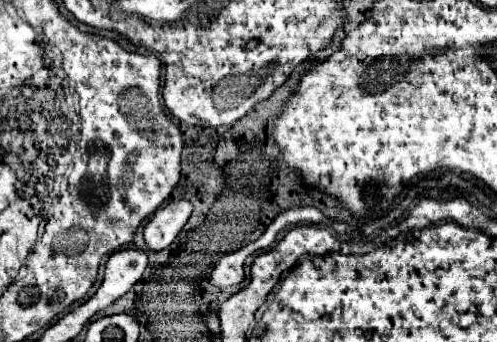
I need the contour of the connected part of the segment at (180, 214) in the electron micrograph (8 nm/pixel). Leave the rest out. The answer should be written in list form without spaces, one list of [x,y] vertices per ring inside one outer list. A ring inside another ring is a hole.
[[[187,199],[171,201],[159,207],[143,229],[147,247],[153,251],[163,251],[165,247],[169,247],[183,229],[183,225],[187,223],[187,219],[191,217],[191,213],[193,213],[193,203]]]

